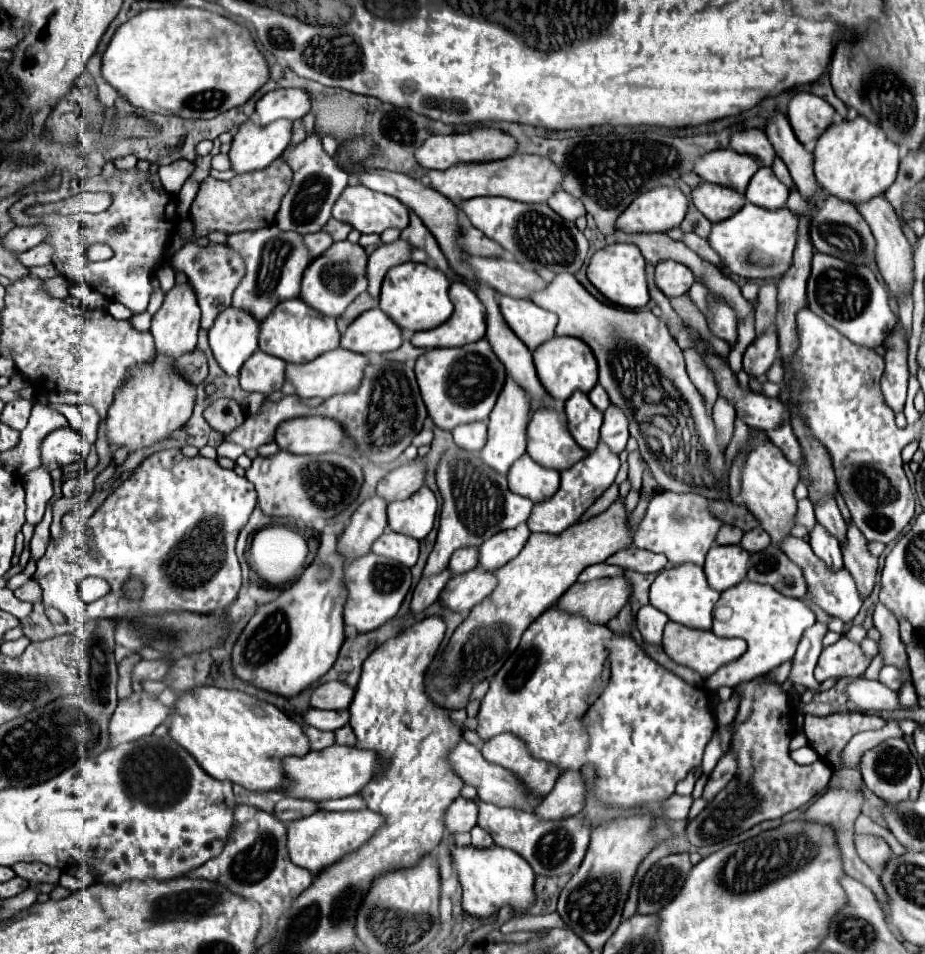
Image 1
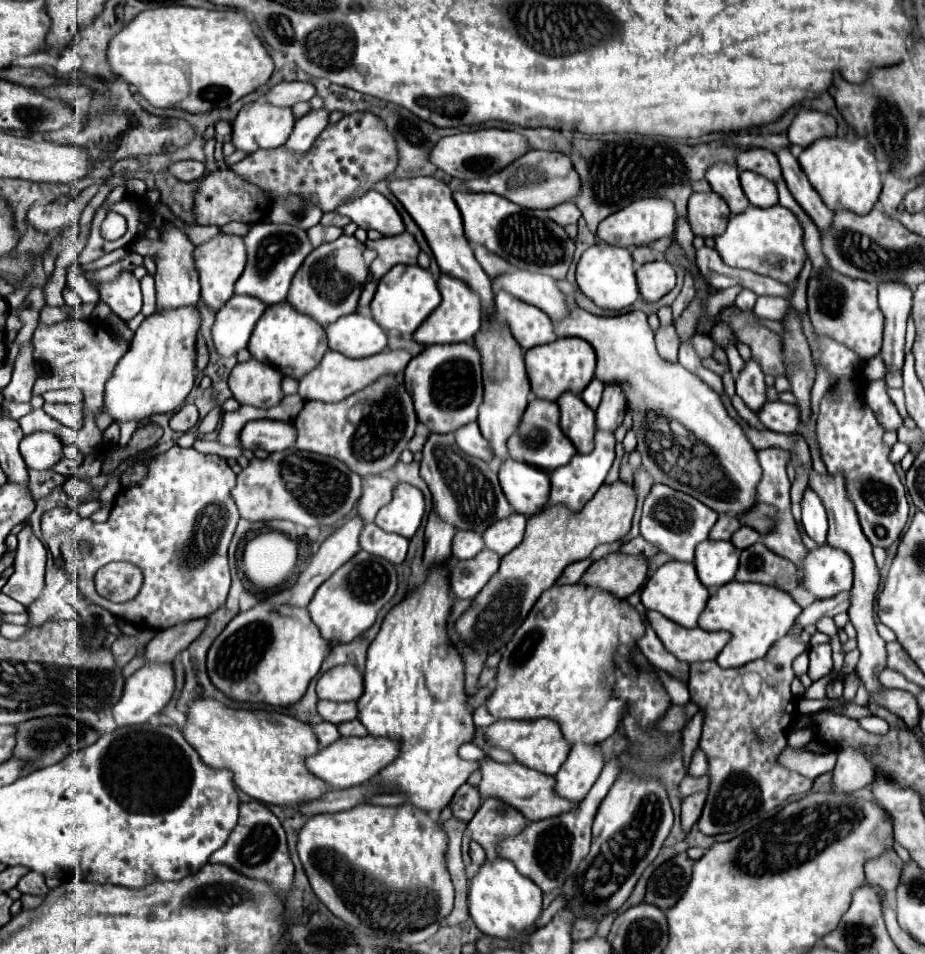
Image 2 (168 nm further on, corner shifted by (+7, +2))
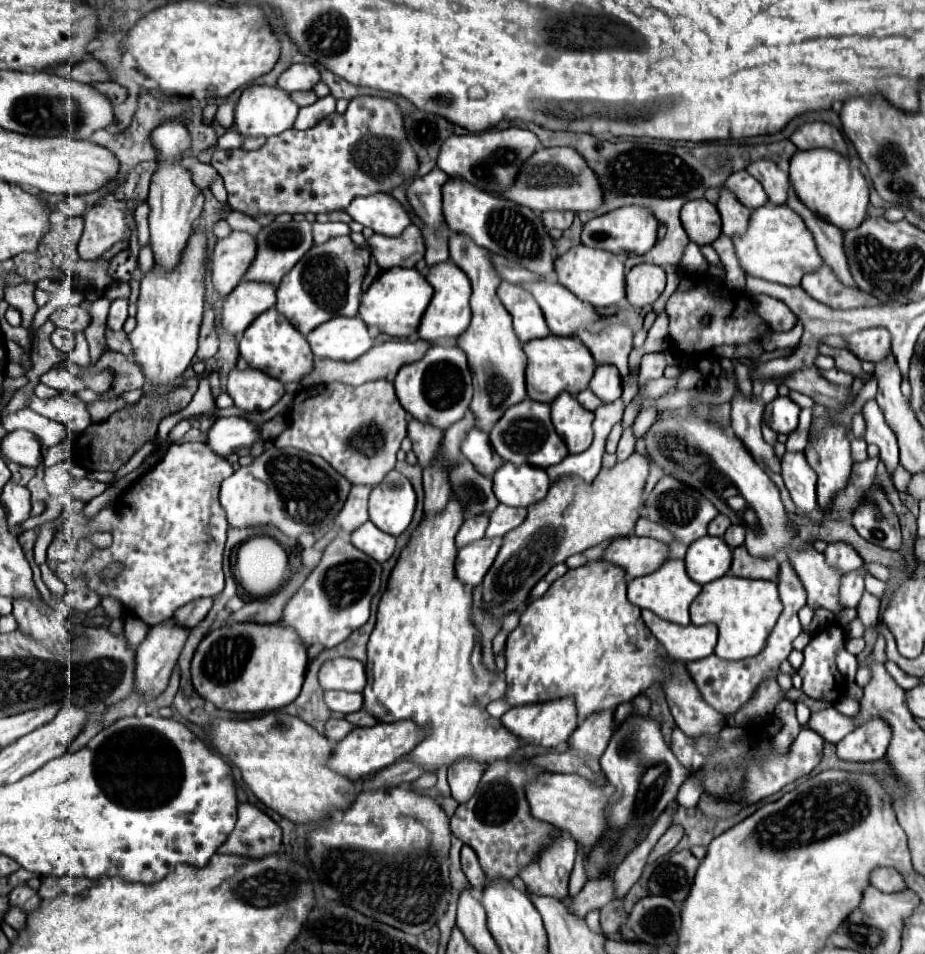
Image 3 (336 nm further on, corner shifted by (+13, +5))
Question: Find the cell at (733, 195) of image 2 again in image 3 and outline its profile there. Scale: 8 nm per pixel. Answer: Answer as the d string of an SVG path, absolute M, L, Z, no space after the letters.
M719 187L717 209L719 209L721 219L723 219L723 233L725 235L743 233L743 229L745 229L745 225L749 221L751 209L745 207L743 203L739 203L737 197L729 189L725 189L725 187Z

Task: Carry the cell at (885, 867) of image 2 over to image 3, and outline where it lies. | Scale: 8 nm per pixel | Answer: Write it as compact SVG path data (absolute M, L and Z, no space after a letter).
M877 867L877 869L873 869L871 871L871 885L881 889L883 893L895 893L895 891L907 889L903 877L895 869L891 869L891 867Z

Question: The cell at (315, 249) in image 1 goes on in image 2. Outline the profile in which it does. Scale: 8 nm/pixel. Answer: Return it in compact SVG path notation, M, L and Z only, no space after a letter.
M317 224L317 226L309 228L309 230L307 230L307 234L309 234L309 238L311 238L313 246L317 248L317 246L321 246L321 244L325 244L325 242L333 242L333 240L337 240L337 238L343 234L343 228Z

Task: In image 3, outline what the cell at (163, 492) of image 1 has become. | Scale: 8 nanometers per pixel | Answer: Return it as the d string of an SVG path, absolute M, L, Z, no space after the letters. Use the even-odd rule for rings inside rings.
M171 443L165 457L117 497L115 511L119 515L119 523L113 529L113 543L107 549L95 549L85 561L83 573L87 587L99 597L117 599L127 613L139 617L149 627L171 619L175 609L195 599L219 595L223 591L221 559L229 529L225 511L219 503L219 487L229 475L233 475L233 467L227 459L211 451L207 443ZM113 561L123 563L125 569L117 581L103 583L97 579L97 573Z

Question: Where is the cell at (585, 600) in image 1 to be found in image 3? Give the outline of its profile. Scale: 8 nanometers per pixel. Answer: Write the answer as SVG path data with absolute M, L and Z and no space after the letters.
M635 535L615 539L601 555L601 561L621 567L631 579L657 571L665 559L667 545L661 545L649 537Z

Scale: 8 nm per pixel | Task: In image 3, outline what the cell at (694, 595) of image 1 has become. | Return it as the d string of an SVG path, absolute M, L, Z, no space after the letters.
M667 559L651 575L637 577L637 579L629 581L629 585L627 585L627 597L633 605L637 605L641 609L649 609L655 615L659 615L671 623L679 623L679 625L691 623L689 621L689 605L699 593L701 593L701 585L697 585L695 581L689 579L687 571L685 571L685 561L681 561L681 559Z

